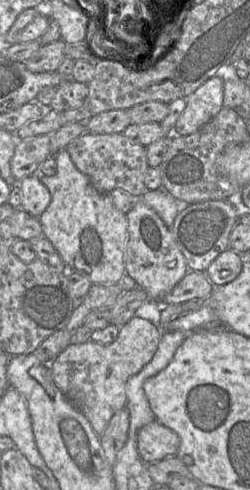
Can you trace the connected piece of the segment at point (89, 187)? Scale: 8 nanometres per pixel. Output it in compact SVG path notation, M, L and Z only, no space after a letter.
M66 149L56 153L55 160L55 175L37 175L51 195L49 206L39 217L43 235L58 251L67 272L80 273L92 284L118 283L126 272L126 214L113 204L107 193L100 193L89 178L77 169Z

